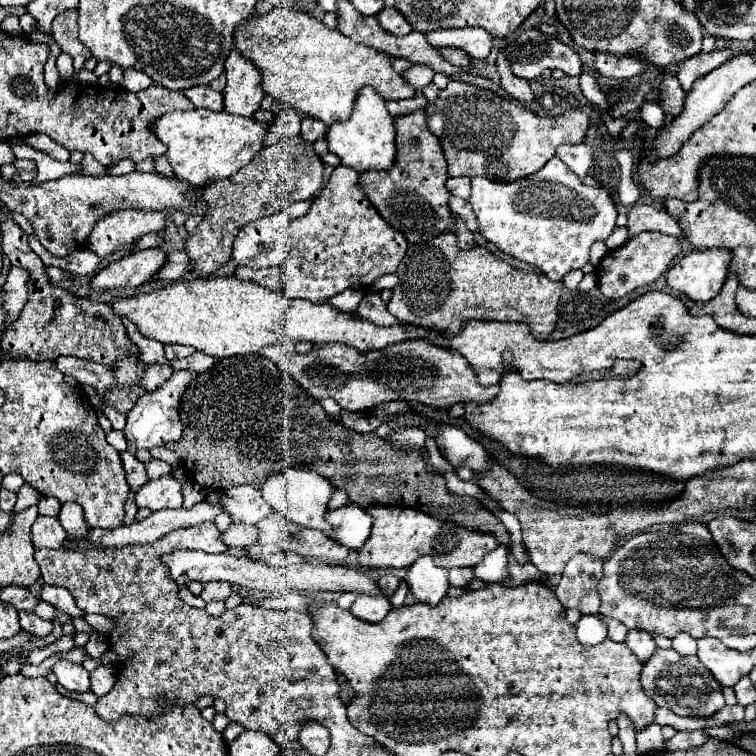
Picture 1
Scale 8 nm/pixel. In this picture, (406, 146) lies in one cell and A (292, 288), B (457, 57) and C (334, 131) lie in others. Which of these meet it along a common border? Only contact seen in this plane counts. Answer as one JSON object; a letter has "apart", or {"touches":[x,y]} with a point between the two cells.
{"A":{"touches":[379,212]},"B":"apart","C":{"touches":[395,154]}}

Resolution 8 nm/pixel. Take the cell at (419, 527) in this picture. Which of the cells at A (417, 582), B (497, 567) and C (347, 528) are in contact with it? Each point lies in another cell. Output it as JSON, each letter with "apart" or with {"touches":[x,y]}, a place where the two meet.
{"A":{"touches":[433,561]},"B":{"touches":[485,555]},"C":{"touches":[370,529]}}

